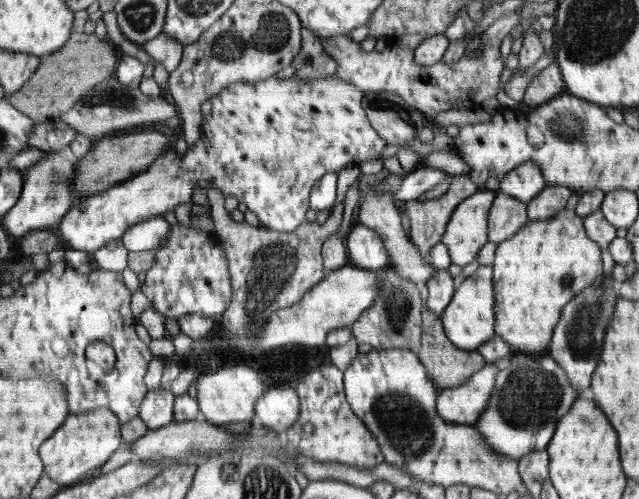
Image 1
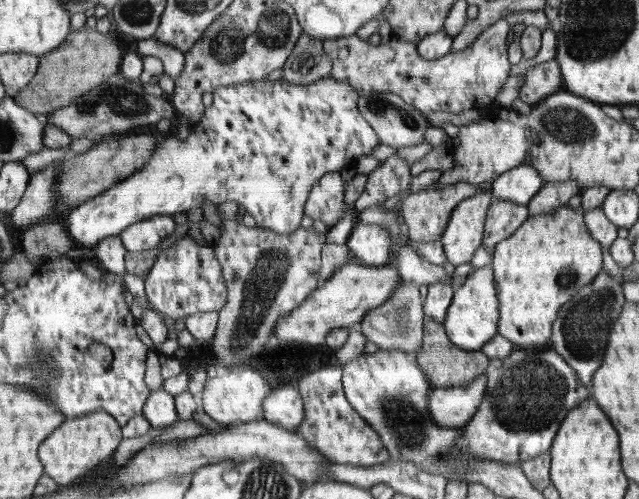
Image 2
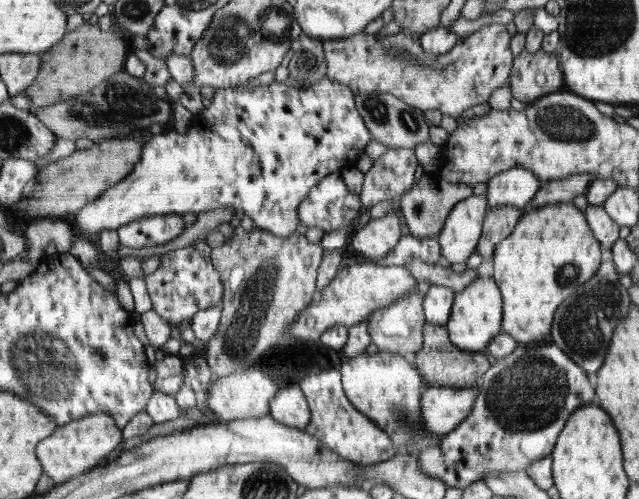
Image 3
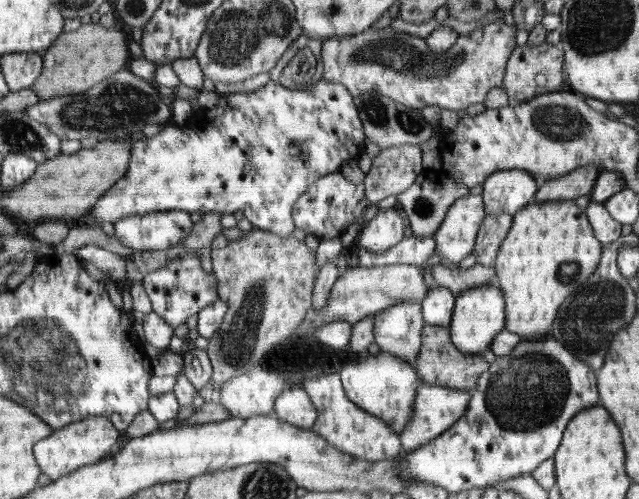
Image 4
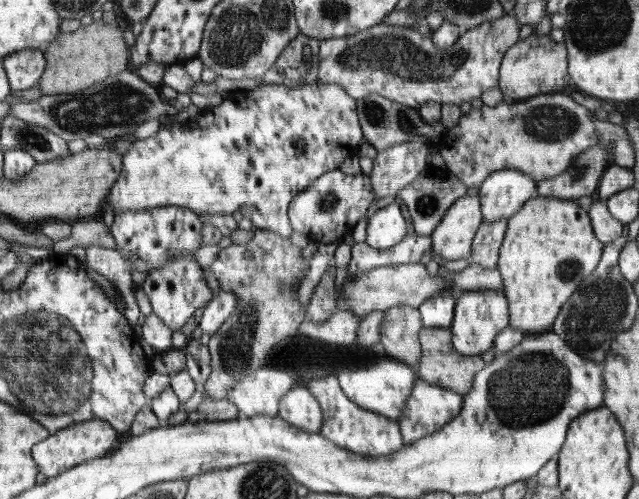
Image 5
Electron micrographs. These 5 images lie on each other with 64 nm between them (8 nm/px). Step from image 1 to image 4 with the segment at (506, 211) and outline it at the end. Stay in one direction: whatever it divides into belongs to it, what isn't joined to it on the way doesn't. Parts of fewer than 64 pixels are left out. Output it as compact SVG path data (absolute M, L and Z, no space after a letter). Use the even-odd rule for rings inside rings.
M506 213L485 217L485 224L474 246L476 263L485 267L494 266L498 250L512 227L512 217L512 214Z

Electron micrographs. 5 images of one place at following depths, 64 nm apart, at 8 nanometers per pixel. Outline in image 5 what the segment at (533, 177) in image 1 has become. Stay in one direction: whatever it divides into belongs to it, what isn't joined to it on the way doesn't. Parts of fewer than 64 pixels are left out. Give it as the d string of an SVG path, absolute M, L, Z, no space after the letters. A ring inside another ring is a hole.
M511 169L490 174L479 188L477 195L482 200L486 222L516 214L526 201L537 195L536 182Z

